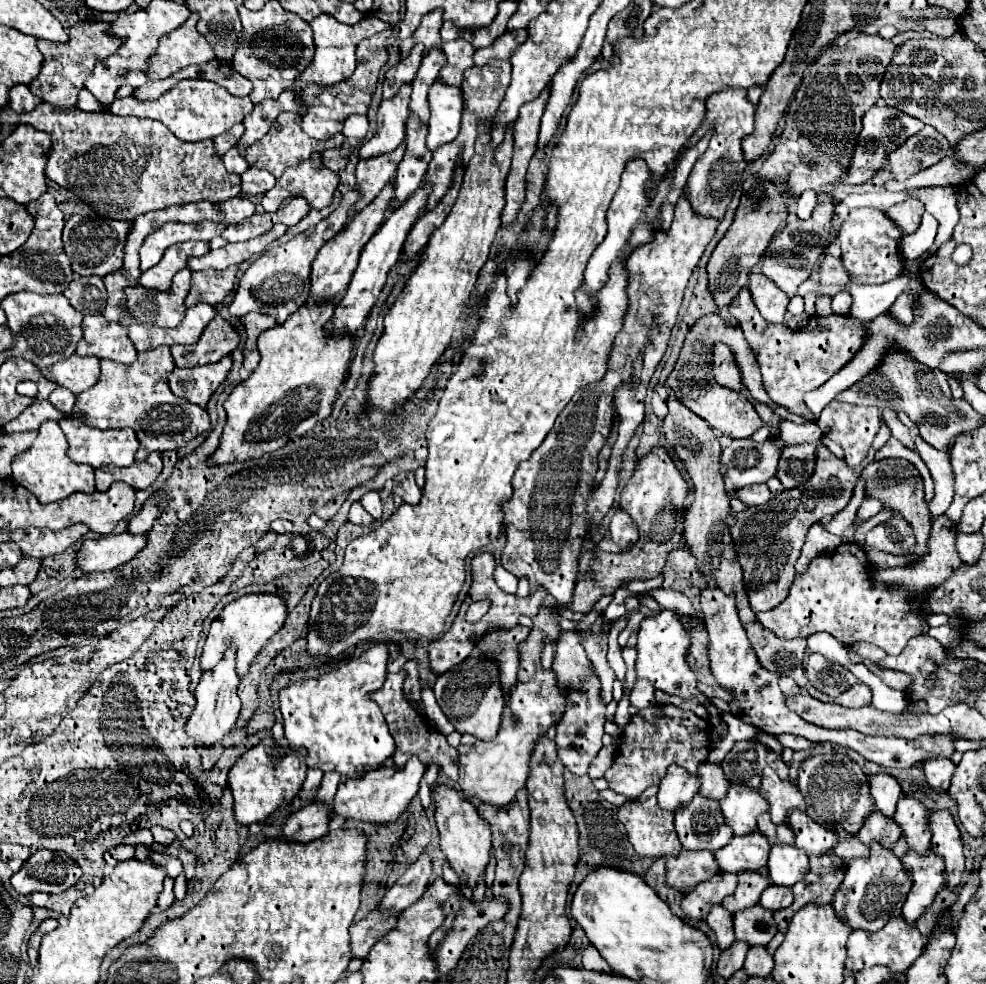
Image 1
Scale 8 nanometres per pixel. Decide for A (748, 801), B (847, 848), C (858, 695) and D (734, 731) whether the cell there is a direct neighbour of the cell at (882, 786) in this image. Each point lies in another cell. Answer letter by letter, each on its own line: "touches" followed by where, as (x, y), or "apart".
A: apart
B: apart
C: apart
D: apart

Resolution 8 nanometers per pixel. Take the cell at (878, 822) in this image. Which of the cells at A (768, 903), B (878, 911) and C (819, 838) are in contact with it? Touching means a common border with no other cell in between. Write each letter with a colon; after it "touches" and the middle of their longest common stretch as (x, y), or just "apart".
A: apart
B: touches (880, 844)
C: apart

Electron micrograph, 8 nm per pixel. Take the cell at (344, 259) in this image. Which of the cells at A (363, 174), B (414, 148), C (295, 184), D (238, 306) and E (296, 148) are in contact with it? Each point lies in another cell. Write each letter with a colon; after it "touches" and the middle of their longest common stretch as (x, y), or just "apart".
A: touches (371, 201)
B: touches (393, 196)
C: apart
D: touches (315, 257)
E: apart

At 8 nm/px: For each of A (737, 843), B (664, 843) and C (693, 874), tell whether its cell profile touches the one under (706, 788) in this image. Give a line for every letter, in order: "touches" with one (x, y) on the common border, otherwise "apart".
A: apart
B: apart
C: apart

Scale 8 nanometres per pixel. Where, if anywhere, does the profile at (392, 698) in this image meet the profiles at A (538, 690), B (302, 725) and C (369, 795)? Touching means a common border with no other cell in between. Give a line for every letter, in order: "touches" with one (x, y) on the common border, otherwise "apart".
A: touches (456, 763)
B: touches (384, 716)
C: touches (408, 760)

